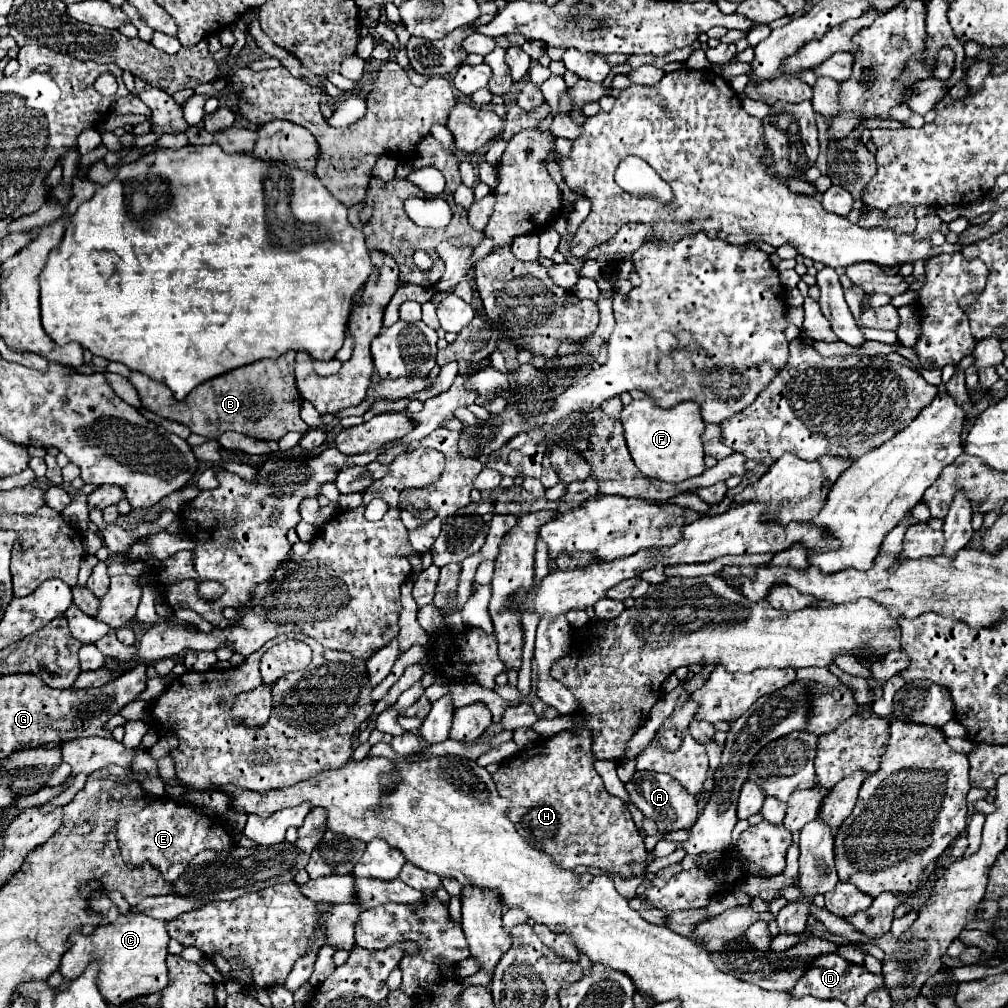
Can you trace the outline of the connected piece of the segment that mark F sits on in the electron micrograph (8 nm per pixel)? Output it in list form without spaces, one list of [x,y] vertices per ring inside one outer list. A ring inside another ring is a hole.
[[[644,397],[632,401],[622,409],[620,417],[624,425],[624,437],[636,467],[652,479],[666,483],[680,483],[696,477],[704,471],[704,451],[700,435],[704,431],[704,419],[698,403],[678,403],[676,407],[662,409],[654,399]]]

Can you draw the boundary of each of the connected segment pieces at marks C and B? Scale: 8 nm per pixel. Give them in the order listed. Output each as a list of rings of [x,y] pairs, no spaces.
[[[120,913],[114,923],[98,925],[90,935],[80,931],[70,935],[70,949],[62,957],[60,973],[64,979],[76,979],[82,975],[90,959],[100,959],[98,987],[108,1003],[120,1005],[132,997],[162,991],[168,985],[166,957],[170,935],[166,931],[168,921],[152,919],[146,913]]]
[[[288,351],[278,359],[262,359],[228,371],[194,387],[184,401],[176,401],[166,385],[156,385],[156,381],[146,377],[144,373],[132,371],[128,381],[136,387],[140,401],[146,409],[164,419],[190,427],[192,433],[204,439],[218,439],[226,431],[236,431],[252,439],[278,441],[286,431],[308,431],[308,425],[300,419],[298,413],[302,397],[294,381],[294,357],[296,353]]]

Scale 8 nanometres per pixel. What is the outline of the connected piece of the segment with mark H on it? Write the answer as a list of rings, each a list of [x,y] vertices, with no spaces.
[[[562,731],[540,743],[520,751],[492,775],[498,793],[512,801],[510,821],[532,847],[550,853],[562,867],[576,869],[584,865],[620,873],[622,879],[636,877],[632,863],[646,863],[648,855],[644,839],[636,831],[624,801],[612,797],[594,771],[590,731]]]

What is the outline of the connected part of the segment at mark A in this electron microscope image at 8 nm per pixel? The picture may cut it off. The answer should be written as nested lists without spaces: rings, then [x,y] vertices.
[[[636,771],[628,783],[624,783],[630,801],[644,813],[646,819],[652,819],[658,825],[660,833],[666,831],[678,831],[678,829],[690,829],[698,819],[698,807],[696,799],[688,795],[688,791],[670,775],[658,775],[648,771]]]

